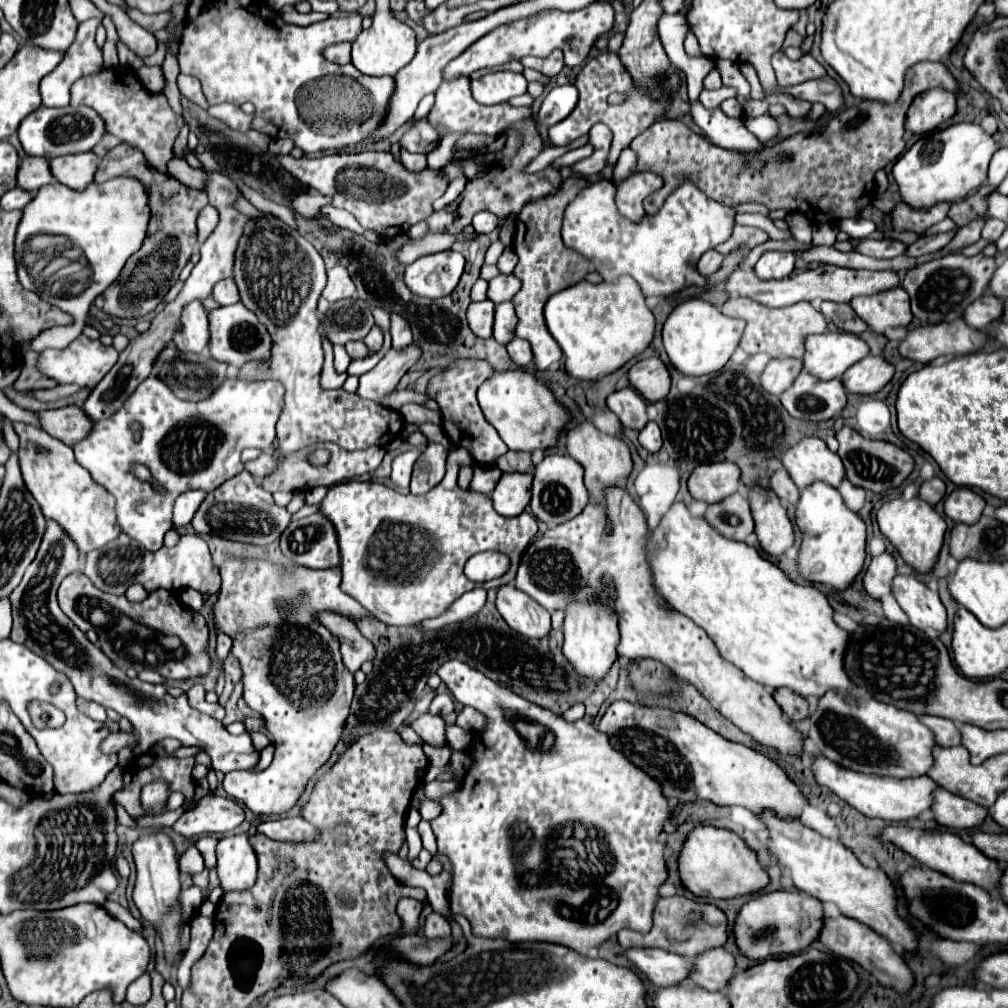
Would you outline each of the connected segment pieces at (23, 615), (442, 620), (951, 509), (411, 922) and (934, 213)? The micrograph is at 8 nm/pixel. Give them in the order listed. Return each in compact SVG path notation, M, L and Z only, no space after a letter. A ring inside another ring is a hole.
M48 520L34 562L28 566L20 586L10 594L12 614L14 614L14 626L10 638L18 644L28 646L32 652L38 652L40 656L54 652L54 668L58 668L70 678L80 698L94 700L104 708L112 708L120 716L128 718L138 736L136 754L148 752L162 738L176 738L182 746L196 746L204 750L210 756L214 770L220 770L224 774L232 770L254 770L256 764L260 762L260 752L254 750L248 732L240 736L232 736L222 722L190 708L186 694L174 698L166 692L162 684L148 684L138 678L134 680L128 678L126 672L114 666L108 660L108 656L100 648L96 648L84 636L84 632L78 630L78 626L72 624L72 620L58 606L56 588L68 574L76 572L78 566L80 566L80 552L76 544L60 528L58 522Z
M474 588L466 594L462 594L444 614L424 620L420 626L426 630L434 630L444 628L446 624L456 624L466 620L478 613L478 610L484 606L486 602L486 590L482 588Z
M958 488L944 500L946 516L962 524L976 524L982 516L984 506L984 498L970 488Z
M402 898L398 902L398 914L404 922L404 930L406 934L414 934L418 930L418 916L422 912L422 902L414 900L414 898Z
M898 202L894 210L890 212L890 220L896 232L916 232L918 236L922 236L930 226L944 220L948 210L950 210L948 204L938 204L934 206L934 210L918 212L918 210L908 208L904 202Z

